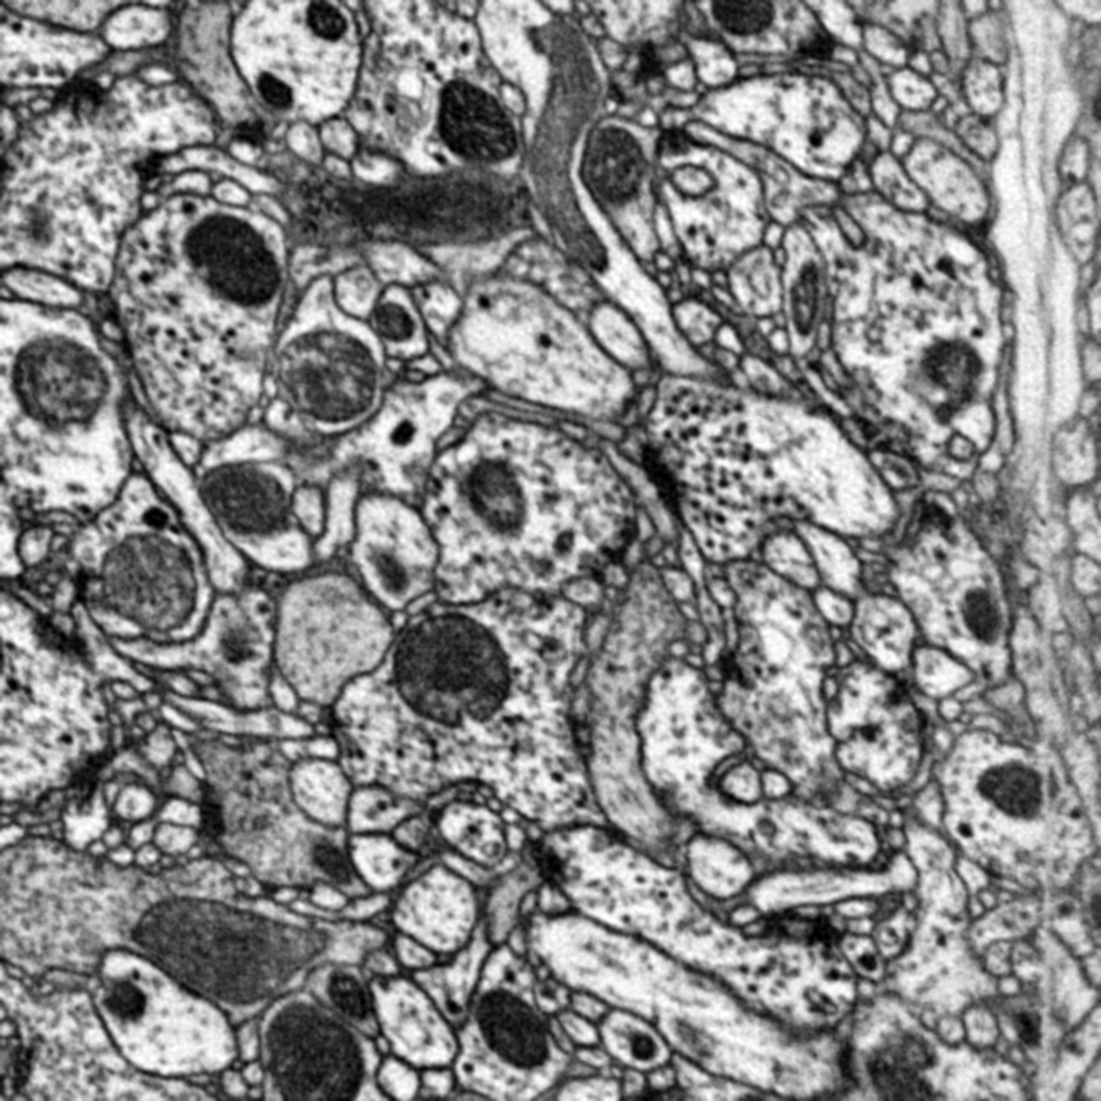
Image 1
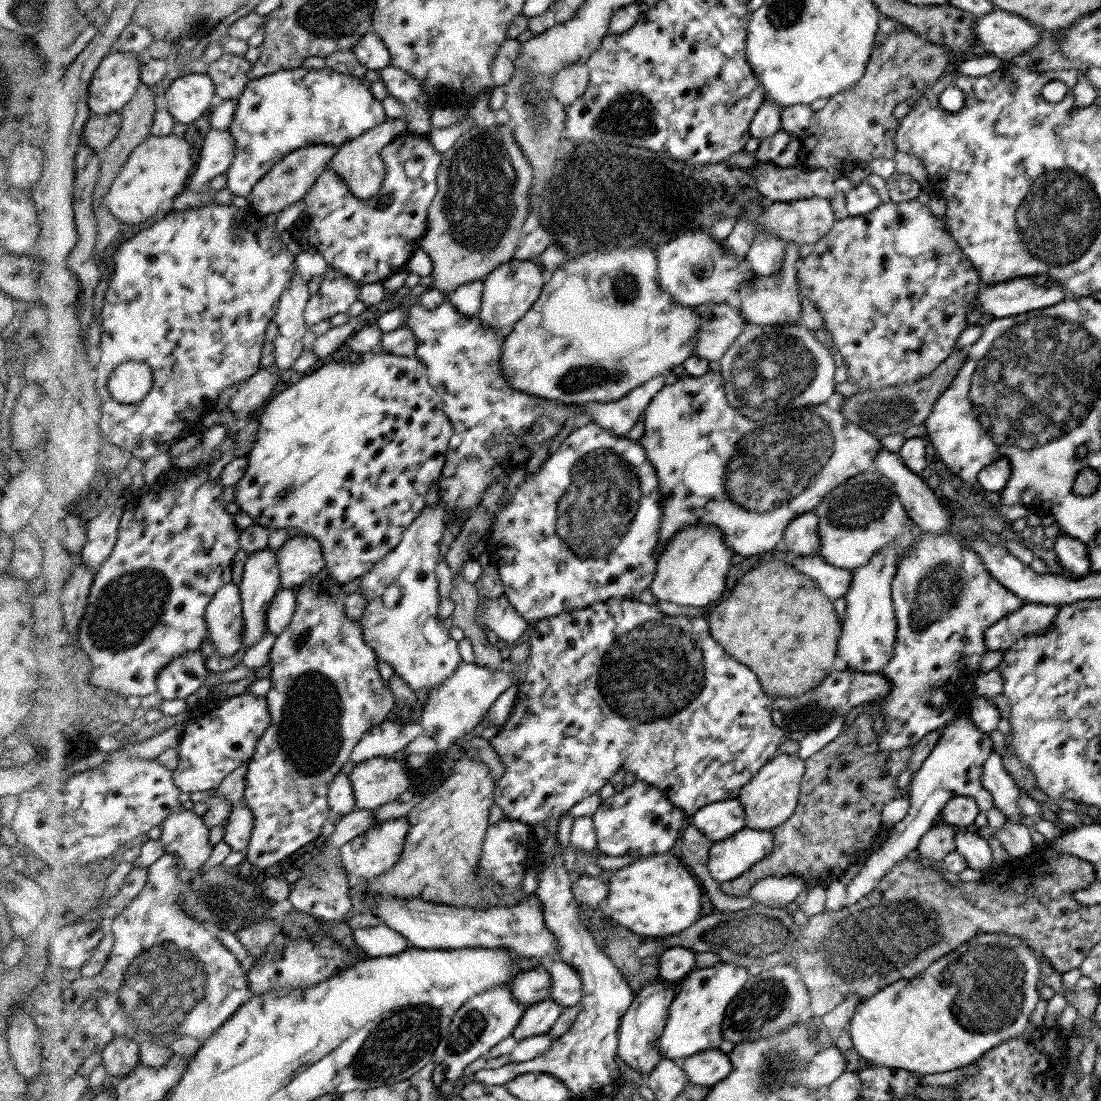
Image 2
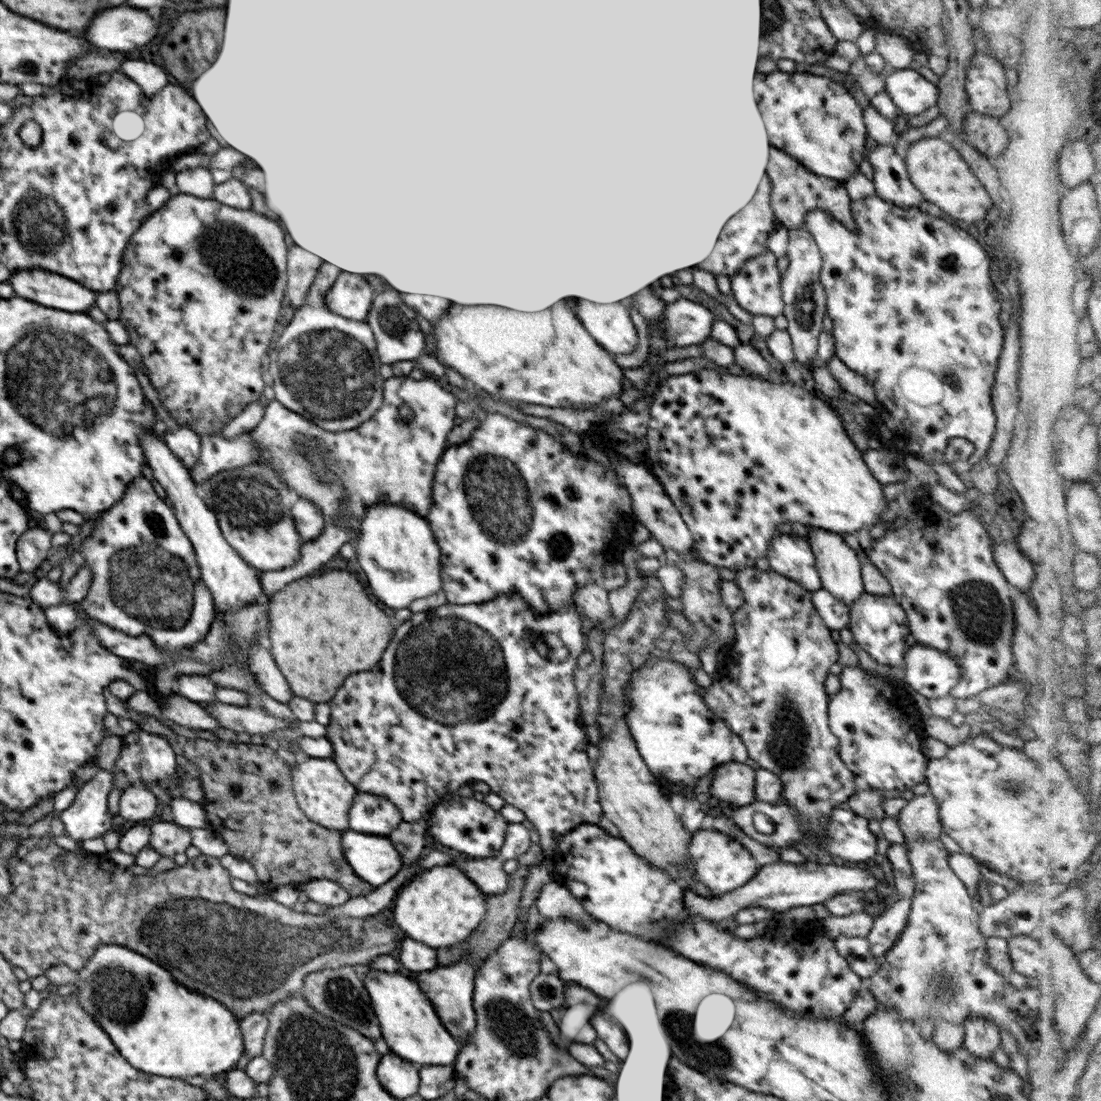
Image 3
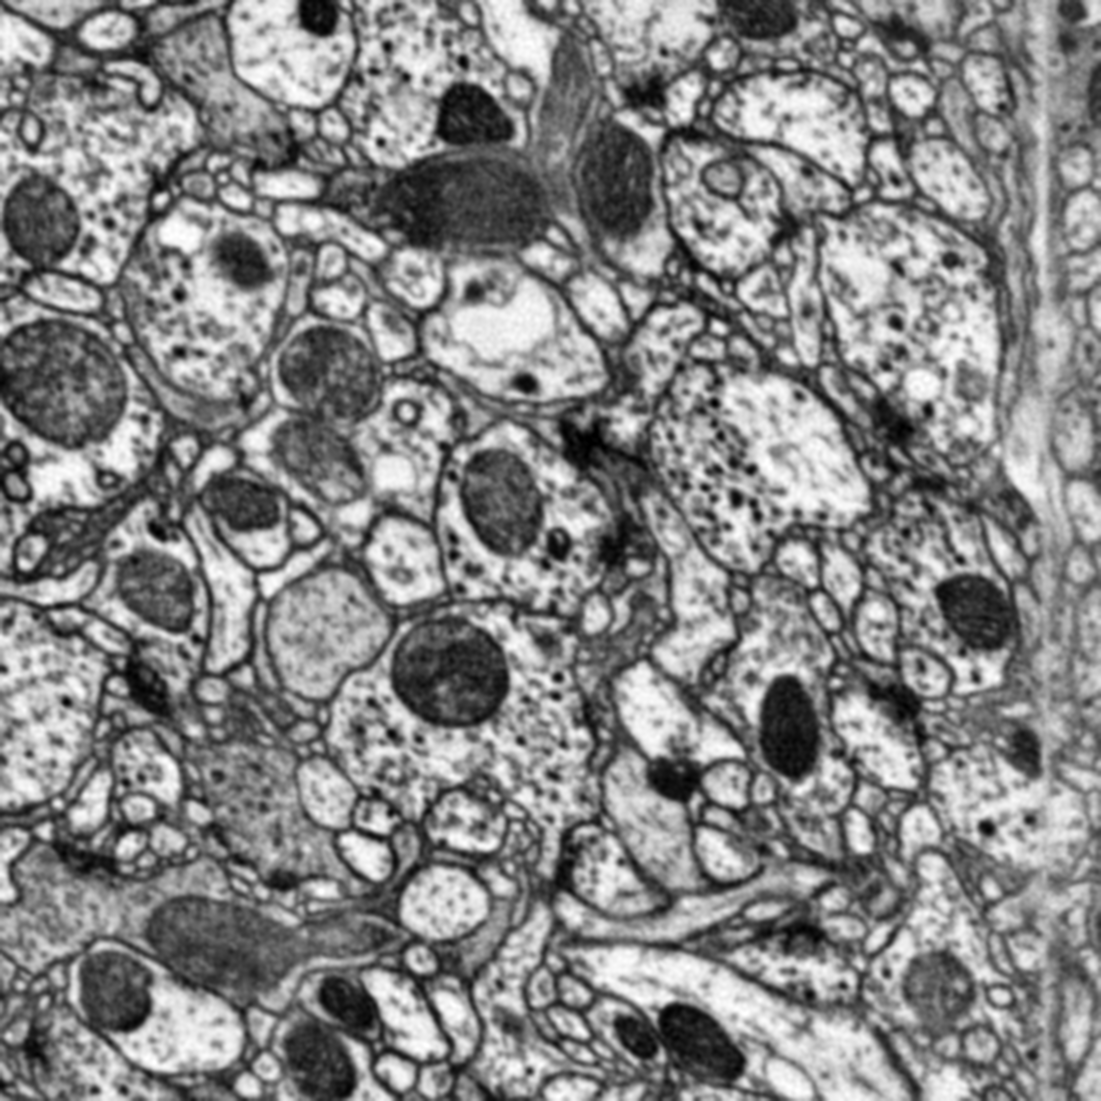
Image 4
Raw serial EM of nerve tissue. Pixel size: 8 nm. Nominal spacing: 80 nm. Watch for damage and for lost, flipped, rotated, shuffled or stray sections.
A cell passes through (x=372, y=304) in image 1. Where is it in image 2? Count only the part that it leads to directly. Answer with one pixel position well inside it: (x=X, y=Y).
(x=773, y=300)

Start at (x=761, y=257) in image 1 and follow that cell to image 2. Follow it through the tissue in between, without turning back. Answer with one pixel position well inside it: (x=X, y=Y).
(x=337, y=294)

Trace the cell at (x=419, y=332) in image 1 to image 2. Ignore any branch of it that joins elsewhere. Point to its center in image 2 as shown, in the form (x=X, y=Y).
(x=722, y=324)

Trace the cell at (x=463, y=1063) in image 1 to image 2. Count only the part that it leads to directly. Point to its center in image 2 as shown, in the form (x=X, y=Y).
(x=584, y=1058)

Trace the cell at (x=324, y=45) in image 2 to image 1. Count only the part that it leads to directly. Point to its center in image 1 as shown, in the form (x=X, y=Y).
(x=754, y=16)

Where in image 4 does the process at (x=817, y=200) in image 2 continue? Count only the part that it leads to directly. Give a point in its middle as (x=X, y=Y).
(x=320, y=223)

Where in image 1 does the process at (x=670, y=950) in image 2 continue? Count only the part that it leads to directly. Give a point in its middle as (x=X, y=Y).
(x=409, y=953)

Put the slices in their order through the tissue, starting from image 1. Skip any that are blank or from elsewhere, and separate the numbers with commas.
1, 3, 4, 2

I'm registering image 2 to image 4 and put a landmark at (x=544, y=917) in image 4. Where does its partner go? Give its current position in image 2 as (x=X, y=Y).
(x=556, y=917)

